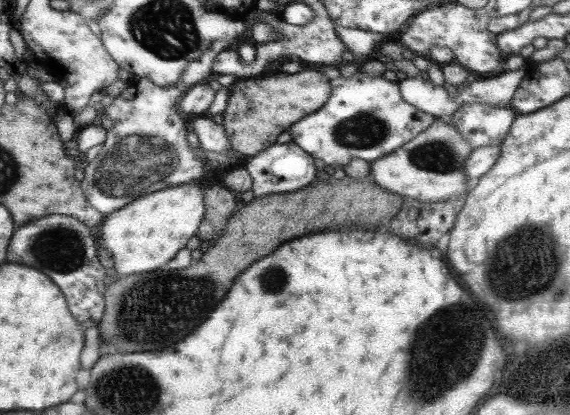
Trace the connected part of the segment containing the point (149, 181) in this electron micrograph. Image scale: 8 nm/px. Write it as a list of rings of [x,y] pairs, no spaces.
[[[216,40],[211,44],[197,60],[185,66],[179,83],[173,87],[157,87],[145,78],[132,75],[113,102],[100,110],[98,124],[106,130],[105,140],[94,159],[82,165],[84,177],[80,187],[88,206],[105,216],[141,195],[178,184],[196,183],[203,177],[206,161],[189,148],[185,140],[186,118],[175,106],[185,92],[211,79],[214,58],[230,41]]]

